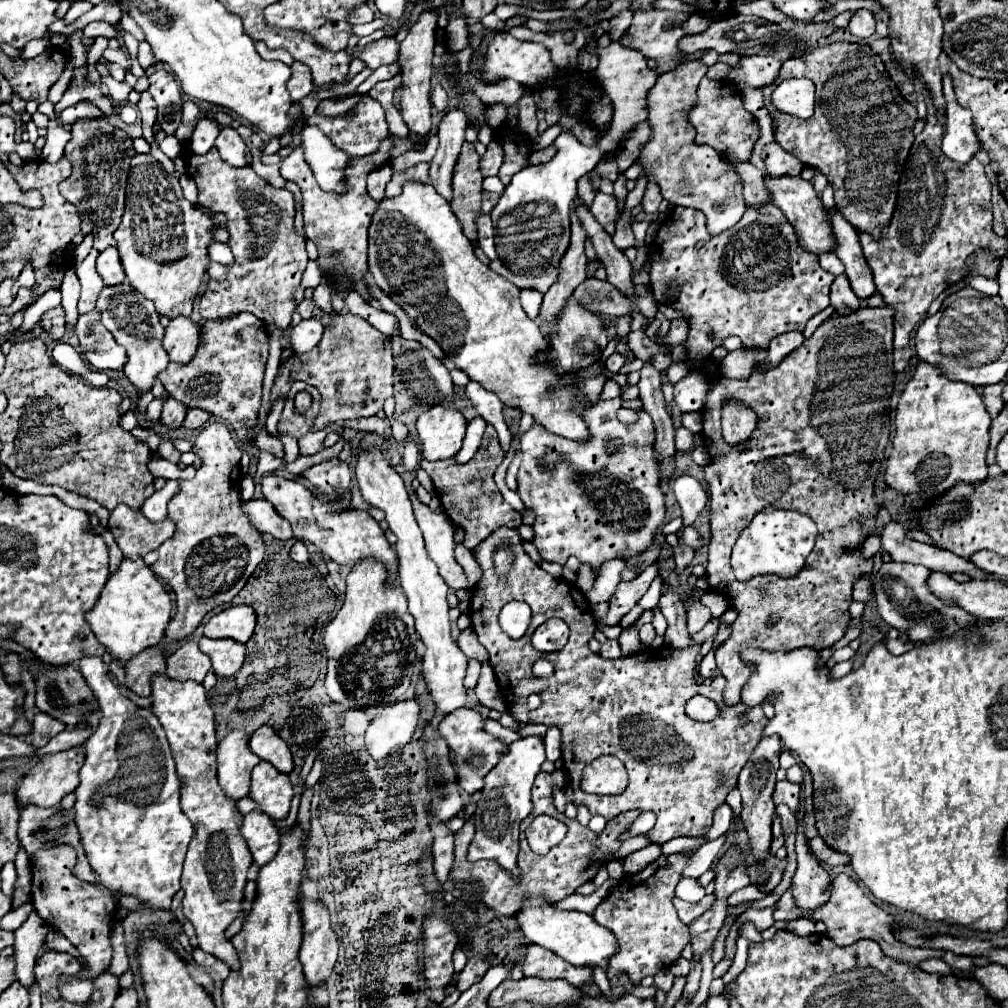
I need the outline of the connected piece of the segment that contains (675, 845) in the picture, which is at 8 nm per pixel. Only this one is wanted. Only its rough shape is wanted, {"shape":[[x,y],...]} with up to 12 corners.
{"shape":[[674,838],[662,844],[662,854],[678,854],[700,846],[702,838]]}

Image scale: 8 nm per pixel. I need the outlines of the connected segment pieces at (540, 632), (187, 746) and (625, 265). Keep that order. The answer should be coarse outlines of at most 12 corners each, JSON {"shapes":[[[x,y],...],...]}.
{"shapes":[[[546,620],[532,634],[540,652],[560,650],[568,642],[568,626]],[[152,680],[194,824],[182,912],[198,946],[240,968],[226,928],[252,866],[216,780],[204,686]],[[584,206],[576,208],[608,282],[634,298],[632,266]]]}

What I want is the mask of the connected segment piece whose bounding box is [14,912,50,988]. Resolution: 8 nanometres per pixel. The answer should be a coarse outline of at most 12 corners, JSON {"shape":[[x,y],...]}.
{"shape":[[36,912],[14,932],[16,974],[24,988],[50,928]]}

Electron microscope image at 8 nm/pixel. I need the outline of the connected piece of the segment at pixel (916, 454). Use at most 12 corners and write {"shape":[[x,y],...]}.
{"shape":[[918,364],[884,480],[914,504],[988,476],[974,386]]}

